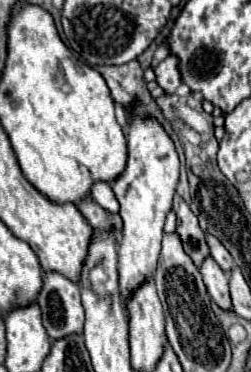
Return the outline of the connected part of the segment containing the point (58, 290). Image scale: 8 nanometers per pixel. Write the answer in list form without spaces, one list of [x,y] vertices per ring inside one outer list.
[[[44,272],[38,306],[42,310],[44,328],[52,340],[82,332],[84,308],[80,302],[80,286],[66,276],[58,272]]]

